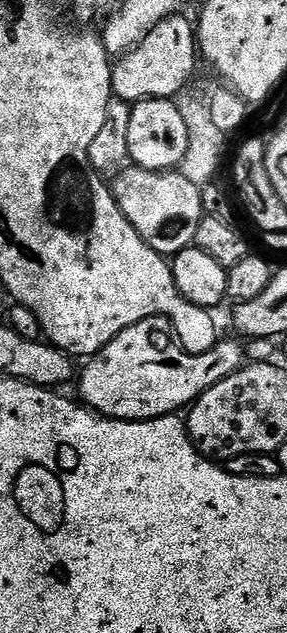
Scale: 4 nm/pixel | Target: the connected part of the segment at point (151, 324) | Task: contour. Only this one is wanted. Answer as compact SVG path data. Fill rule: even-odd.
M150 317L141 319L141 323L133 323L133 327L125 327L121 335L117 335L100 353L96 353L84 364L87 365L84 369L82 366L77 377L80 393L78 396L82 404L101 417L111 417L115 421L152 421L158 417L178 414L205 390L221 383L221 379L233 375L243 368L244 364L243 349L237 342L220 339L209 351L186 353L179 346L171 328L171 320L167 317Z

